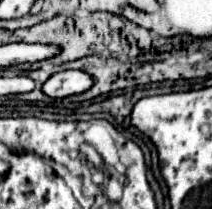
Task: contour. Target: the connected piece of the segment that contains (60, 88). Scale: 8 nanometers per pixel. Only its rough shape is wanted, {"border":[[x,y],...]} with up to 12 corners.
{"border":[[65,70],[43,82],[51,98],[81,94],[93,86],[89,74]]}

